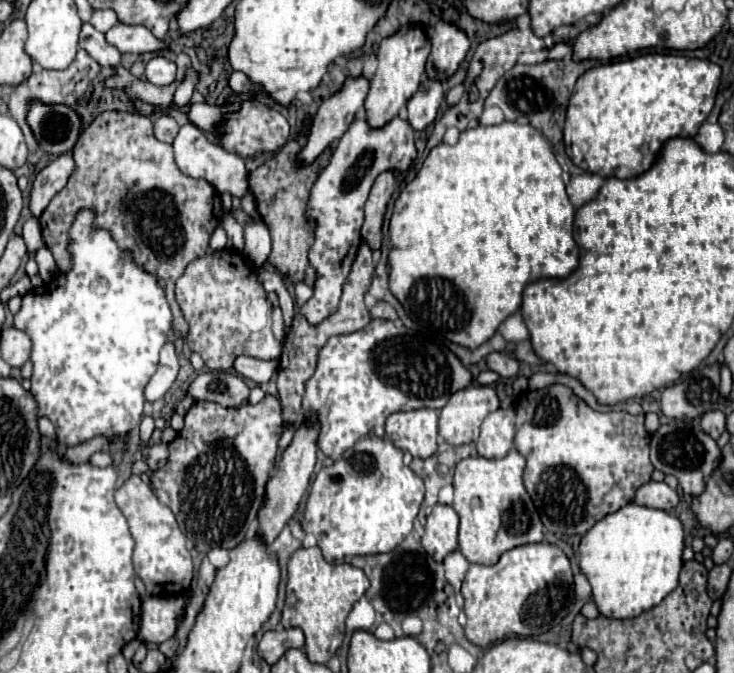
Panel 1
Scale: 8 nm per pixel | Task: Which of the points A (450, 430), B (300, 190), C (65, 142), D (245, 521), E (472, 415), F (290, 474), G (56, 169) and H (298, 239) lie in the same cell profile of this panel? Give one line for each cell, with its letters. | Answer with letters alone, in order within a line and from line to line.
A E
B H
C
D
F
G

